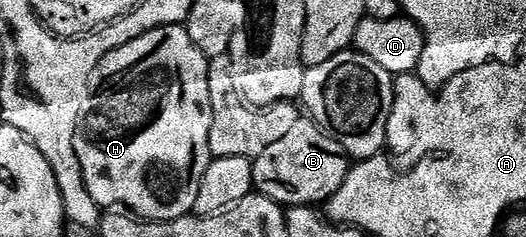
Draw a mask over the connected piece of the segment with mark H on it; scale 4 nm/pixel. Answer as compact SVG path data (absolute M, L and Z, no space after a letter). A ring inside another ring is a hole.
M168 25L152 29L128 41L128 45L120 45L120 49L105 55L98 63L96 75L99 80L106 79L106 88L99 95L98 92L91 94L82 106L82 116L78 119L74 138L76 157L80 161L84 185L88 193L92 193L92 201L96 201L96 205L103 209L125 209L146 221L169 221L191 214L196 205L196 193L200 193L200 181L212 158L208 145L208 137L214 120L214 106L210 100L210 60L204 53L200 53L200 49L196 49L196 45L192 45L192 37L188 37L185 26Z

